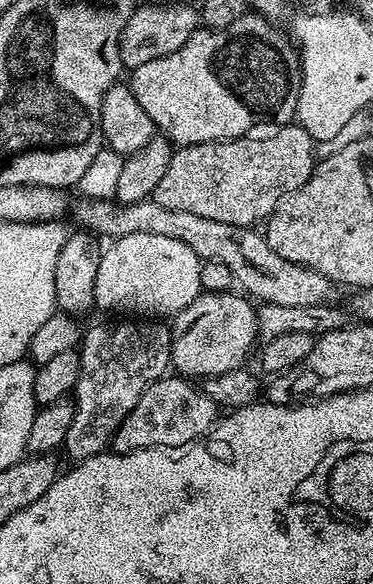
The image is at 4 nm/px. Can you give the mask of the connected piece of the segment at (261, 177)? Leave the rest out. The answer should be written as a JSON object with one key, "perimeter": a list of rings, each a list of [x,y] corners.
{"perimeter":[[[297,125],[279,127],[275,135],[263,139],[225,139],[219,143],[192,143],[175,150],[160,185],[156,185],[153,199],[164,209],[176,209],[180,213],[196,213],[212,221],[224,221],[228,225],[254,227],[269,219],[284,197],[298,191],[314,172],[316,139]]]}

